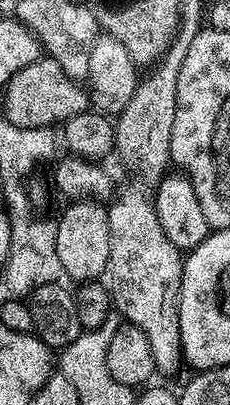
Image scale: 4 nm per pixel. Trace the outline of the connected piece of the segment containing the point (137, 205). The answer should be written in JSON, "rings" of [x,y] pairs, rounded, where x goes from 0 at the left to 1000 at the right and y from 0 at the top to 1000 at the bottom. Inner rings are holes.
{"rings":[[[561,469],[522,479],[465,509],[483,573],[465,704],[483,746],[539,793],[609,810],[639,830],[678,921],[752,923],[796,904],[770,768],[796,627],[743,602],[743,593],[726,593],[726,573],[709,573],[709,553],[691,553],[691,533],[643,477]]]}

